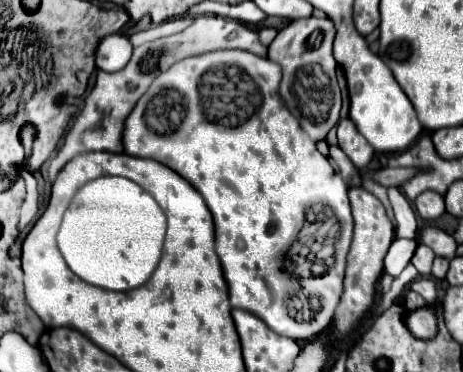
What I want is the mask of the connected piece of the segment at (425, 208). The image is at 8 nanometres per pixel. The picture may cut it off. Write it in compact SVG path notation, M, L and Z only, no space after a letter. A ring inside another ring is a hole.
M423 191L415 199L415 207L417 207L417 213L421 215L421 219L427 219L427 221L433 221L445 213L443 195L439 195L435 191Z

